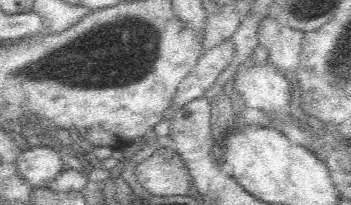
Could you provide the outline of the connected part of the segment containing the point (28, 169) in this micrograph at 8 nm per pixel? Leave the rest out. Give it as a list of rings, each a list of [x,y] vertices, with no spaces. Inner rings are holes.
[[[35,146],[17,156],[17,170],[33,188],[49,188],[51,182],[63,172],[63,160],[51,146]]]

